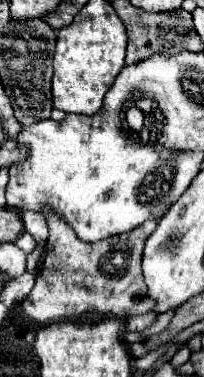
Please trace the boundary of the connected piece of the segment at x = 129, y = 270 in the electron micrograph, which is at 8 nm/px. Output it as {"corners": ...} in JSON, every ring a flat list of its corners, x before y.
{"corners":[[50,206,40,208,48,222,48,244,42,270,36,276,36,284,30,296,22,302,24,312,36,322,52,322,60,318,76,318,84,312,98,312,116,318,130,318,136,314,146,314,154,308,154,300,146,296,146,284,142,278,142,250,146,238,158,226,158,220,146,220,138,228,122,234,110,236,110,240,100,240,88,244,78,240,74,230,58,216]]}

